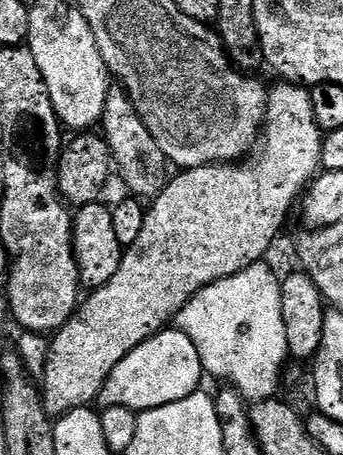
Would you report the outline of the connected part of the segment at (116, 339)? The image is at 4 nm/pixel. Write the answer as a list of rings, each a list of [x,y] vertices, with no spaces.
[[[283,80],[277,81],[277,83],[276,87],[271,87],[268,90],[268,111],[264,114],[262,133],[251,153],[239,164],[199,166],[193,170],[181,169],[177,173],[180,174],[177,178],[176,175],[169,177],[166,189],[158,197],[153,199],[149,208],[145,211],[141,235],[138,236],[138,239],[134,240],[134,244],[125,249],[123,259],[113,279],[108,280],[107,284],[102,288],[93,291],[87,297],[89,299],[87,300],[86,298],[77,307],[71,319],[60,330],[55,331],[51,335],[50,341],[52,341],[52,347],[49,348],[48,359],[44,362],[44,382],[42,381],[44,407],[49,416],[59,416],[71,410],[82,408],[83,406],[91,407],[99,399],[102,388],[110,376],[110,372],[114,372],[114,368],[118,368],[118,364],[122,360],[126,360],[126,356],[130,356],[130,352],[134,352],[134,348],[138,348],[138,344],[150,340],[153,335],[159,334],[165,329],[175,319],[176,315],[179,314],[184,305],[199,290],[206,288],[210,284],[214,284],[218,280],[234,276],[238,272],[250,268],[256,262],[265,261],[266,255],[264,253],[275,244],[276,237],[279,236],[280,229],[283,228],[284,221],[287,220],[288,213],[292,210],[292,205],[295,202],[297,205],[298,199],[307,191],[310,183],[315,179],[318,171],[321,169],[320,157],[322,156],[322,144],[320,143],[322,131],[318,128],[318,124],[314,120],[314,104],[312,103],[311,93],[300,84],[293,84]]]

